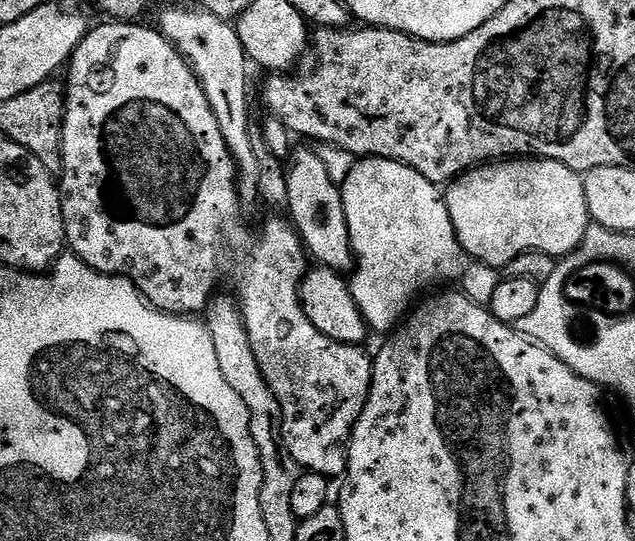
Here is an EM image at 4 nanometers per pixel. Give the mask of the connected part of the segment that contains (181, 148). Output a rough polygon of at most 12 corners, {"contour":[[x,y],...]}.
{"contour":[[94,25],[65,68],[66,247],[151,307],[231,280],[300,469],[347,470],[372,357],[290,219],[243,221],[195,71]]}

